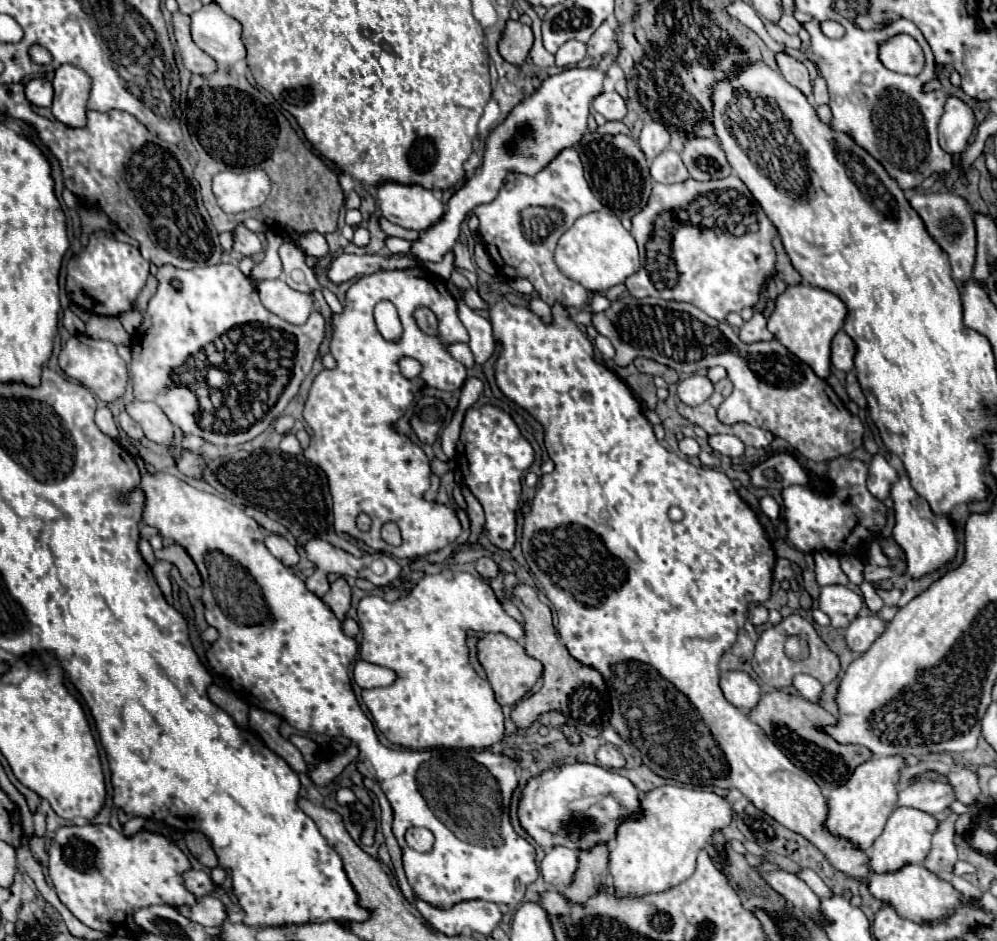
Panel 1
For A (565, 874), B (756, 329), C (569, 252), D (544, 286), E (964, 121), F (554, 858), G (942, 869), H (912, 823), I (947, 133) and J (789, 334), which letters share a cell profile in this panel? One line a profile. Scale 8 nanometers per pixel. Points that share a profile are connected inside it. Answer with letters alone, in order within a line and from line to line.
A F
B
C
D
E I
G
H
J

